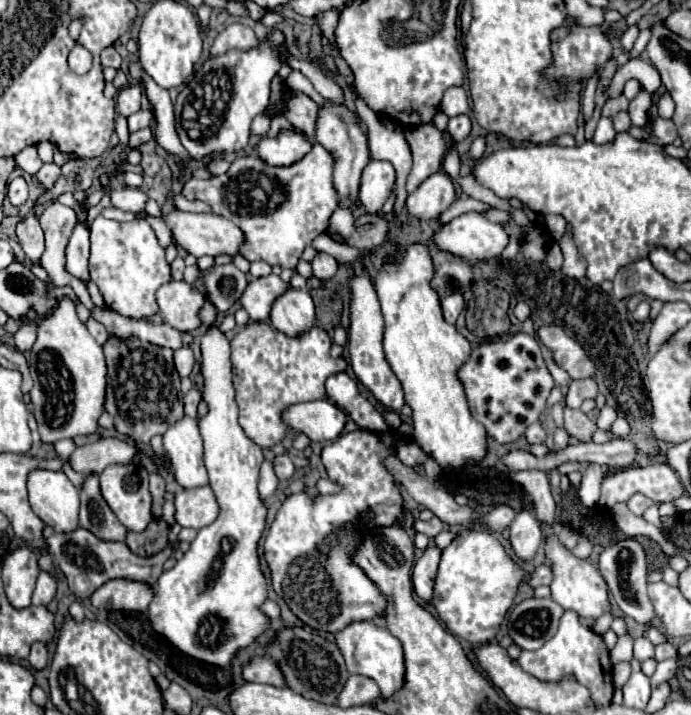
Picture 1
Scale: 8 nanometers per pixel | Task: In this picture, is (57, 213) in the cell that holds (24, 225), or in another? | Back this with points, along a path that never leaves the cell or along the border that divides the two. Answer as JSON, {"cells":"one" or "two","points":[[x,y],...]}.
{"cells":"two","points":[[39,216],[39,223],[42,225],[42,230],[44,231],[46,247],[46,251],[42,254],[42,257],[40,258],[39,262]]}

